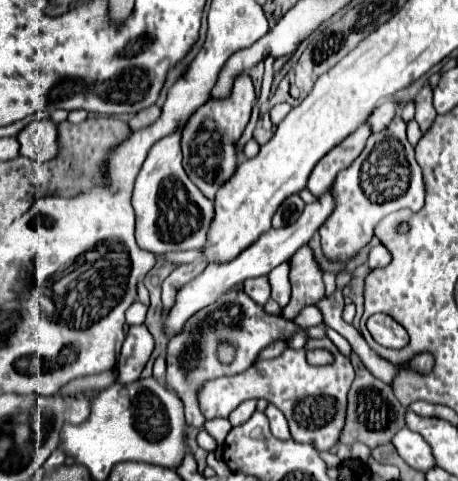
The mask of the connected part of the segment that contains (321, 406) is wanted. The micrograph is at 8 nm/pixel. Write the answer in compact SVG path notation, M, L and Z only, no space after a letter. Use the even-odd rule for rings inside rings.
M328 338L310 340L306 348L284 350L278 358L260 360L242 374L206 382L198 394L200 410L206 416L206 420L228 418L230 412L238 408L240 402L250 398L264 398L282 410L282 414L290 424L292 438L296 442L312 444L320 452L330 452L330 448L334 448L340 442L346 424L346 398L354 382L354 368L350 364L350 358L342 356ZM306 348L330 350L334 362L328 366L310 366L306 362Z

